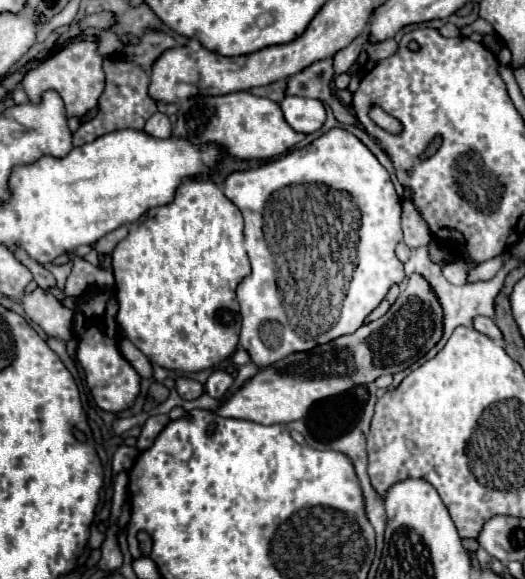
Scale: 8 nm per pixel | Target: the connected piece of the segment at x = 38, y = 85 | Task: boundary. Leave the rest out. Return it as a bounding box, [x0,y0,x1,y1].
[22,40,104,116]

